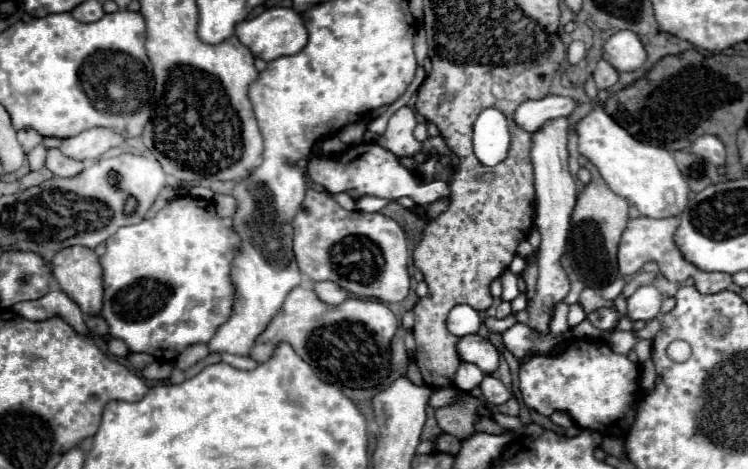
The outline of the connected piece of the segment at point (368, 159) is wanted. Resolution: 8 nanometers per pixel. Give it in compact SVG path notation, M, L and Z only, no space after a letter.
M377 142L351 146L341 156L329 156L329 158L313 156L307 172L309 172L311 182L317 188L323 188L329 194L339 194L339 192L353 194L353 200L359 200L363 196L377 196L377 198L387 198L387 200L397 200L397 198L409 196L417 204L425 206L429 202L435 202L435 200L443 198L443 196L449 196L447 182L417 184L415 174L409 172L393 152L385 150Z

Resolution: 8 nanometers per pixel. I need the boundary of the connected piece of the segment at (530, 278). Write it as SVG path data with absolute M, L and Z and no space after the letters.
M531 254L527 258L527 268L525 268L523 278L527 282L527 298L531 298L533 290L535 290L535 282L537 282L537 260L535 260L535 254Z

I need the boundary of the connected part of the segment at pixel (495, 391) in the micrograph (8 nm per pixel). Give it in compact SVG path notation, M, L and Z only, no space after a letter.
M487 374L485 378L483 378L483 382L481 382L481 392L483 392L483 398L487 400L487 402L491 402L491 404L505 404L513 394L503 386L503 382L501 380L497 380L495 376L491 376L491 374Z

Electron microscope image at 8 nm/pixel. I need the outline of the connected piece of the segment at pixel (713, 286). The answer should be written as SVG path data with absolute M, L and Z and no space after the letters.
M711 272L709 274L709 292L721 292L727 290L731 286L731 274L723 274L723 272Z

